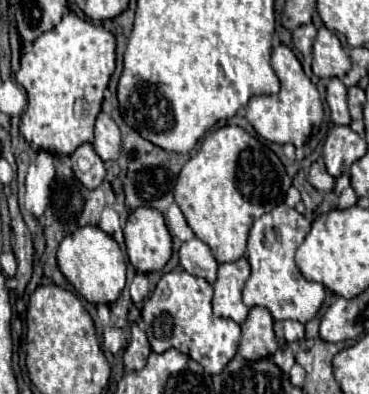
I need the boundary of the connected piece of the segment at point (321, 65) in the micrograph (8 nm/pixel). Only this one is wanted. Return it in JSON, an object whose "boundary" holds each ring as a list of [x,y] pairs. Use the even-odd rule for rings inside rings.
{"boundary":[[[320,28],[312,48],[312,70],[320,78],[342,78],[352,68],[350,54],[328,28]]]}

